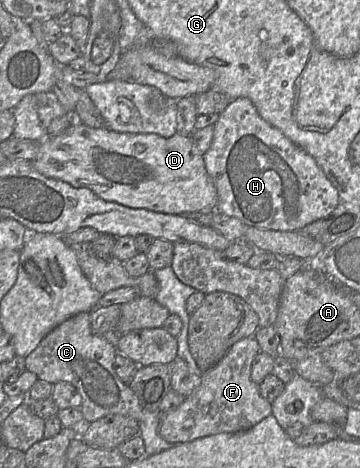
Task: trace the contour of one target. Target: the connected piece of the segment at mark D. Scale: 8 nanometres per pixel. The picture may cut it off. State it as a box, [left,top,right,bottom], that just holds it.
[33,121,217,215]

